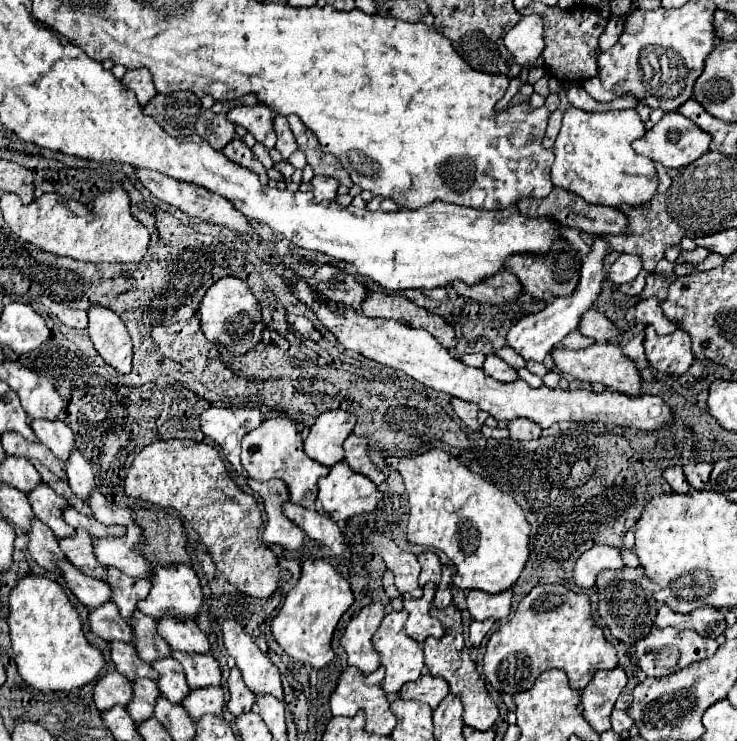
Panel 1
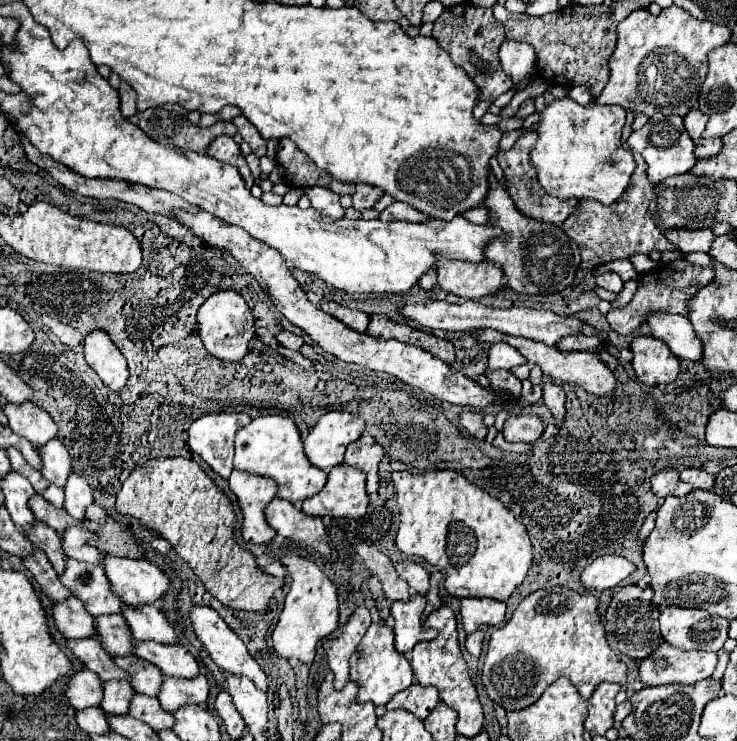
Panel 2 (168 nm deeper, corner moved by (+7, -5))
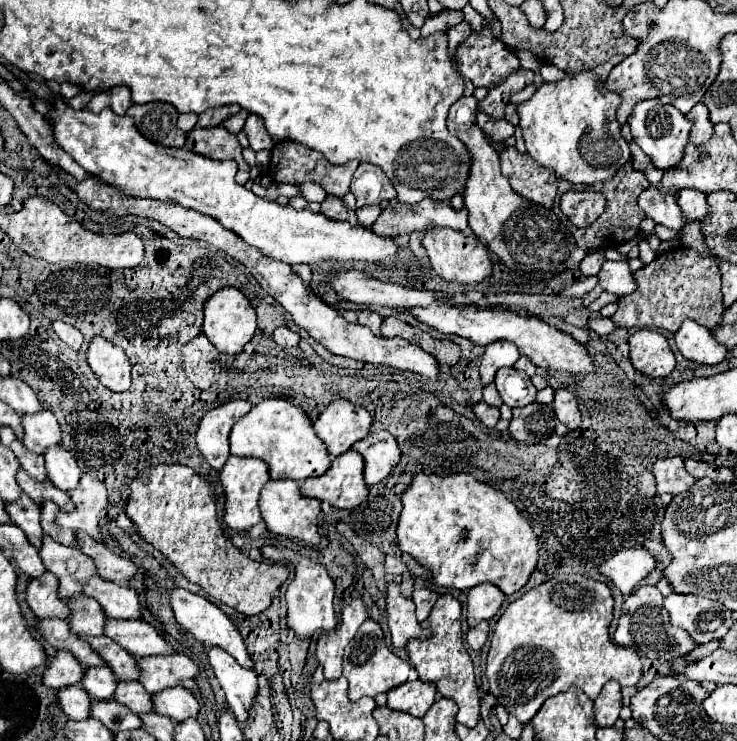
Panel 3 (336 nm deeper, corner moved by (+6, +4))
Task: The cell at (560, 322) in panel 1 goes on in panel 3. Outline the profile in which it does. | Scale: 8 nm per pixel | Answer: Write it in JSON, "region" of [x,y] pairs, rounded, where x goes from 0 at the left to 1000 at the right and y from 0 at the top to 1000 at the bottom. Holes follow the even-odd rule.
{"region":[[[670,460],[659,468],[654,490],[651,490],[651,509],[654,517],[662,520],[678,495],[695,495],[706,482],[703,471],[695,471],[692,460]]]}

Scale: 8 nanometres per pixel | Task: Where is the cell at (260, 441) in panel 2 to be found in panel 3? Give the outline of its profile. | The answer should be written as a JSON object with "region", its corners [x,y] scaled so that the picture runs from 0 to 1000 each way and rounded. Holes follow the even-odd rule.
{"region":[[[361,538],[339,552],[318,576],[312,584],[312,611],[323,617],[347,617],[364,625],[366,644],[372,649],[377,646],[399,646],[412,649],[418,644],[431,644],[445,636],[448,614],[440,611],[437,595],[431,595],[421,565],[415,557],[388,544],[385,538]]]}

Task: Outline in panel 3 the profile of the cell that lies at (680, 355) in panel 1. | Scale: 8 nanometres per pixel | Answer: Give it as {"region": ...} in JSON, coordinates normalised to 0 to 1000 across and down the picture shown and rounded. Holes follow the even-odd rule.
{"region":[[[866,444],[855,452],[855,490],[877,509],[906,509],[917,493],[904,455],[887,444]]]}

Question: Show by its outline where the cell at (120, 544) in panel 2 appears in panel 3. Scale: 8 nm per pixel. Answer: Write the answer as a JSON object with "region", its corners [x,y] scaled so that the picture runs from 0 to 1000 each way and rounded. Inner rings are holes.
{"region":[[[114,638],[109,660],[95,663],[92,668],[103,679],[103,687],[98,692],[81,690],[76,706],[87,714],[117,717],[130,730],[138,730],[136,700],[144,692],[144,657],[130,644]]]}

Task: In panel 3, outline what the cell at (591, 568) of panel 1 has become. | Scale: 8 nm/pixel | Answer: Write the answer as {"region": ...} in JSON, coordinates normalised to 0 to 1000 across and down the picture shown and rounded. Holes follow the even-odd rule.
{"region":[[[844,741],[814,760],[814,773],[825,779],[847,803],[852,803],[882,771],[887,768],[887,752],[874,741]]]}

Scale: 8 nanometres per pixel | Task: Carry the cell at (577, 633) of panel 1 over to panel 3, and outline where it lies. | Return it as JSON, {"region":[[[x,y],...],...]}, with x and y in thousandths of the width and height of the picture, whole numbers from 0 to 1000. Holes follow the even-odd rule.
{"region":[[[757,779],[741,784],[711,800],[706,808],[695,811],[681,833],[673,841],[665,879],[659,887],[659,914],[665,922],[665,935],[687,954],[689,962],[700,965],[700,970],[714,978],[741,941],[749,941],[771,927],[790,930],[801,943],[809,943],[817,924],[828,916],[847,924],[863,924],[871,908],[871,892],[858,873],[839,873],[825,854],[830,838],[833,808],[822,787],[809,784],[803,779]]]}

